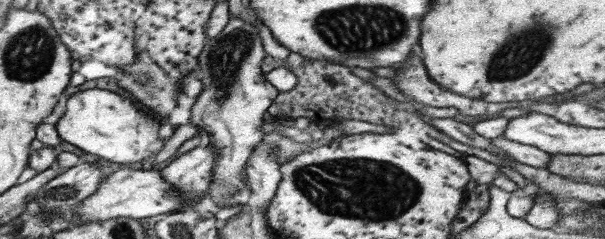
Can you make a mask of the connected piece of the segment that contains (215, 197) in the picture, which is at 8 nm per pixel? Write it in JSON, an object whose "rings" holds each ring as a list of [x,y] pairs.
{"rings":[[[238,16],[229,18],[225,28],[214,38],[208,38],[198,61],[200,80],[203,82],[203,91],[192,107],[192,124],[200,128],[201,144],[212,145],[218,156],[213,170],[213,181],[209,186],[208,195],[220,208],[228,208],[242,204],[247,200],[247,195],[242,194],[243,176],[242,169],[245,168],[247,160],[252,156],[257,144],[262,143],[265,134],[261,131],[264,123],[264,112],[279,95],[279,90],[268,82],[262,72],[262,61],[267,55],[262,47],[262,40],[258,36],[258,29],[254,24],[244,21]]]}

